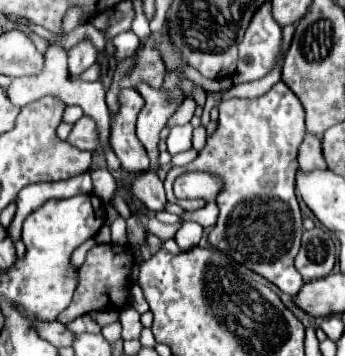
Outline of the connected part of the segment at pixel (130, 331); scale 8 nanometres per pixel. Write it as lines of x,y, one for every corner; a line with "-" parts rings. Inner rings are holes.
131,305
119,313
119,323
123,327
123,333
121,333
123,339
139,339
143,325
139,321
139,313

